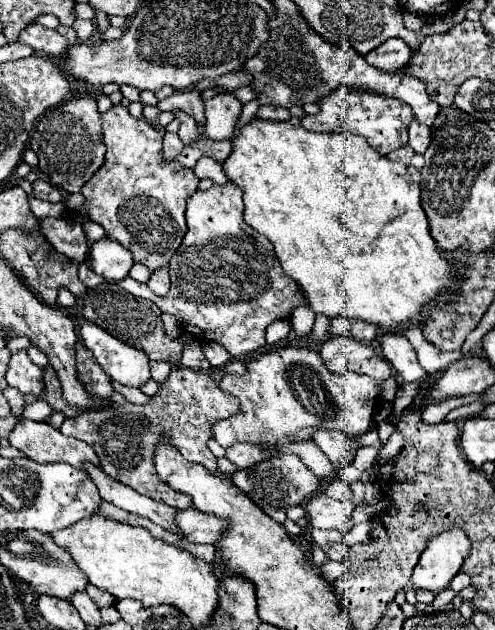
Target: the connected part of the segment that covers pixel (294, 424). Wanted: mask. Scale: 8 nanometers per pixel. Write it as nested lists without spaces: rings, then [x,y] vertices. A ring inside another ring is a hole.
[[[286,347],[264,353],[248,363],[248,371],[240,377],[224,375],[218,387],[240,401],[240,413],[212,425],[212,437],[222,445],[234,443],[260,445],[268,457],[280,457],[274,447],[292,441],[310,441],[318,429],[336,429],[358,439],[372,427],[374,405],[380,395],[380,381],[368,381],[358,373],[330,373],[316,351]]]

